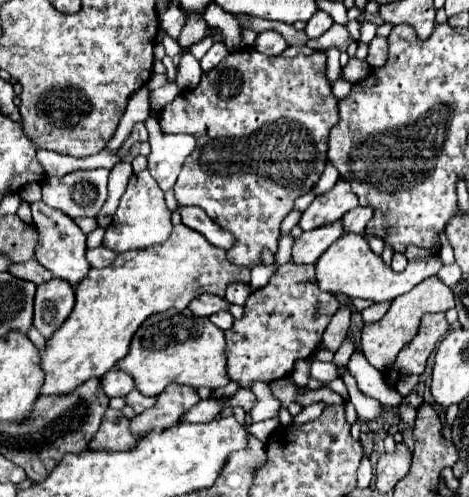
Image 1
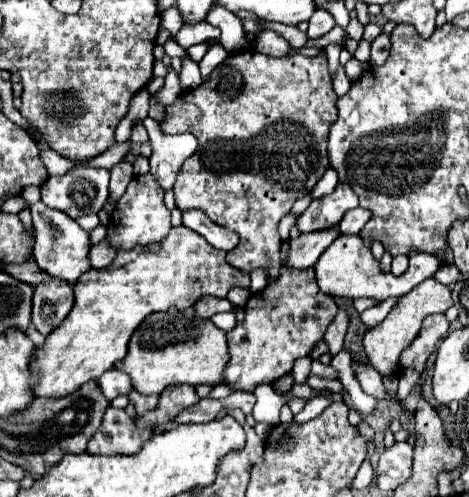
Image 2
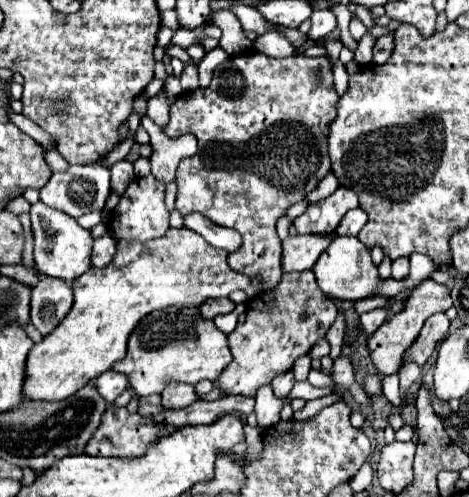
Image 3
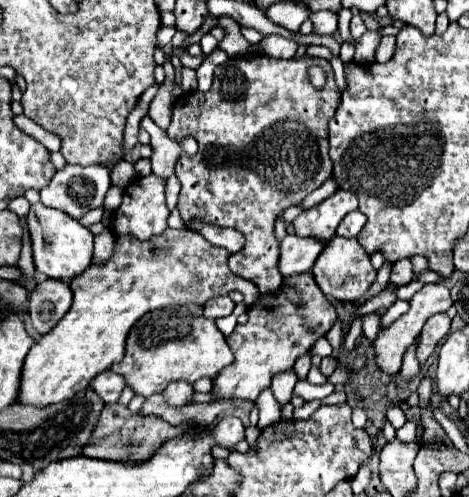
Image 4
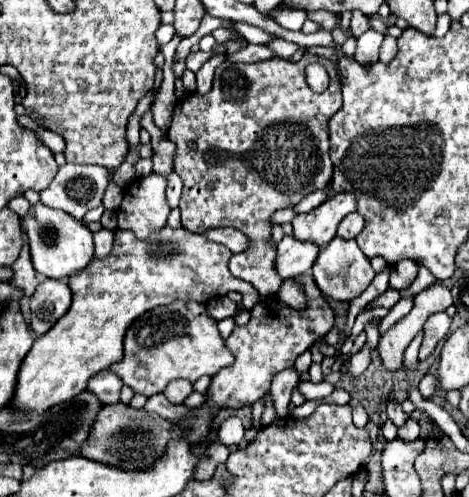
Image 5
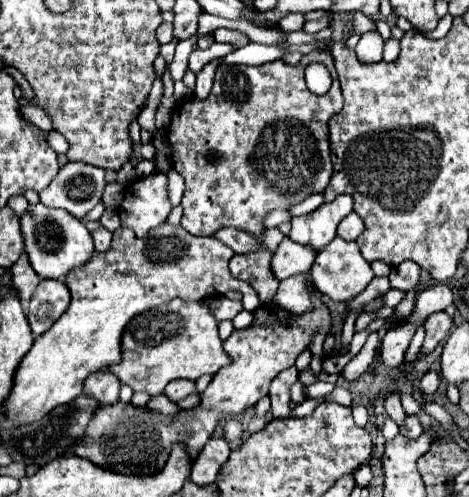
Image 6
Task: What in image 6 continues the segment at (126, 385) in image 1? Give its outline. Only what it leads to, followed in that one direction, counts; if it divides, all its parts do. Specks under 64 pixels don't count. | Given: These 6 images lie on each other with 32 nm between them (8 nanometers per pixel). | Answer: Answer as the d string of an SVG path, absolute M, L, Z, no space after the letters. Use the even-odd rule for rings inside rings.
M102 370L88 376L88 380L84 382L84 394L96 398L100 404L114 404L118 400L120 386L120 380L116 380L112 372Z

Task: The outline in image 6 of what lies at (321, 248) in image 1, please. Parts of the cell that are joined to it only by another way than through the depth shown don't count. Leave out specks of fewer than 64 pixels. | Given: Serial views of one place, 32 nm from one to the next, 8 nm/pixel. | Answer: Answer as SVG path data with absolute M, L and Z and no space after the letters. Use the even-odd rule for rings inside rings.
M284 236L272 258L272 272L280 280L296 274L306 274L310 272L314 258L316 258L314 248L308 248L308 244L296 244L288 236Z

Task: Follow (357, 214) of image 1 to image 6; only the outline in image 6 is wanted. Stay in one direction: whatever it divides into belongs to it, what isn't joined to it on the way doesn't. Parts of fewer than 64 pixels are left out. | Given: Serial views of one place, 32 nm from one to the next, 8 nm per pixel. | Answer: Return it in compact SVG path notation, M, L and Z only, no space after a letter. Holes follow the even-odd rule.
M352 212L338 226L338 236L344 240L356 240L362 230L364 230L364 222L360 220L360 216L356 216L356 212Z

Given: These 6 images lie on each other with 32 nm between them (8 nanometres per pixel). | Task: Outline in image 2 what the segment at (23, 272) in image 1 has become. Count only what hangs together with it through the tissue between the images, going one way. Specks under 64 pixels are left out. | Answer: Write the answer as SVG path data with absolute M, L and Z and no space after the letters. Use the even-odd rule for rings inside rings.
M26 260L22 264L8 264L4 268L4 272L14 276L16 280L22 280L22 282L28 282L28 284L34 284L34 286L50 278L46 272L40 272L40 266L34 260Z

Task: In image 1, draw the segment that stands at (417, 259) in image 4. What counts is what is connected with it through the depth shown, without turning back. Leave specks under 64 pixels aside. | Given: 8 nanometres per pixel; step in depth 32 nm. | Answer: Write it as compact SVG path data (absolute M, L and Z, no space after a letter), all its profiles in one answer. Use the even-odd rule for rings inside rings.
M348 232L344 236L340 236L328 248L328 252L324 252L324 256L320 256L320 260L316 262L316 280L318 280L320 290L324 290L324 292L344 294L350 298L366 298L366 300L372 300L374 304L382 304L382 302L394 300L400 294L410 292L416 284L420 284L428 276L438 274L440 268L442 268L440 256L430 256L424 260L408 262L404 272L394 272L382 260L382 256L378 256L370 250L370 246L362 234Z

